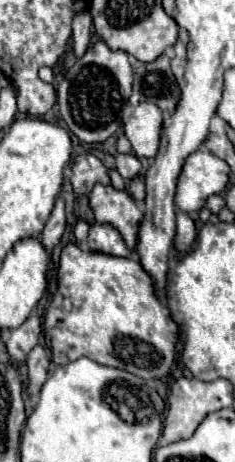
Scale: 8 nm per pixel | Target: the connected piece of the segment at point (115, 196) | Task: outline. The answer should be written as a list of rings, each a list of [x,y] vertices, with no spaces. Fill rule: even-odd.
[[[95,184],[89,192],[89,206],[97,222],[113,224],[121,232],[125,244],[131,250],[135,248],[143,212],[137,208],[127,190],[117,190],[111,184]]]

